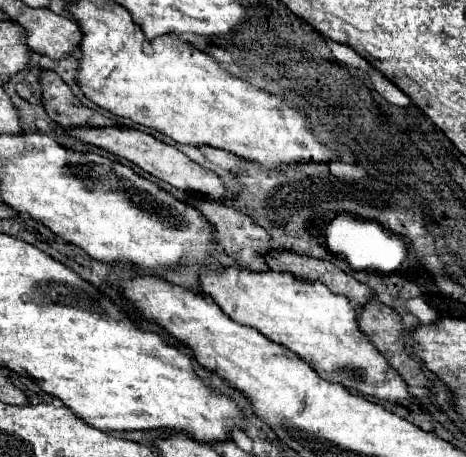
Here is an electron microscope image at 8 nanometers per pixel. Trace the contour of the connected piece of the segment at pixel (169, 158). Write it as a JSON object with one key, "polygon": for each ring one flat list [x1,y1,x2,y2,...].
{"polygon":[[82,126,82,128,66,130,66,134,72,136,74,140,92,144,92,146,102,148,102,150,108,150,114,156,120,156,120,158,140,166,144,172,148,172,148,174,156,176,158,180,162,180,162,182,166,182,166,184,170,184,174,188,180,188,180,190,184,190,188,194,200,194,200,196,206,196,206,198,212,198,212,200,224,200,226,198,222,180,214,172,204,170,202,166,192,162,186,154,176,150,174,146,168,146,162,140,156,140,154,136,150,136,146,132,140,132,136,128,124,128,124,126,106,126,106,128]]}

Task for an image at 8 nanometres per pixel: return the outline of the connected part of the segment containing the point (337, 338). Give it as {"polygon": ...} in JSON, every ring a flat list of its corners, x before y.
{"polygon":[[204,268,200,288,220,306,230,320,252,326,268,340,286,346,298,358,308,362,324,380,356,390,364,396,376,396,388,402,412,400,406,382,396,370,390,370,386,358,376,352,370,340,358,330,356,308,340,294,330,292,322,282,296,278,292,272,246,270,246,268]]}

